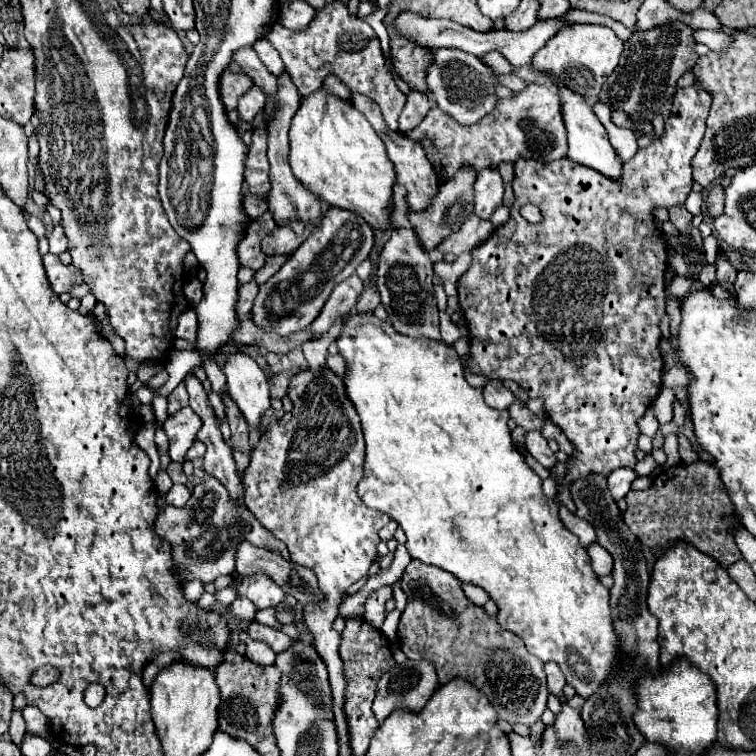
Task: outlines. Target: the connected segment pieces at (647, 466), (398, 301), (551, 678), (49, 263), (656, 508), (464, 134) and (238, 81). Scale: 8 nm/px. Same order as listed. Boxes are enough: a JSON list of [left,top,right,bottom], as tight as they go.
[[634,455,660,477],[378,227,440,339],[544,662,566,703],[44,253,84,295],[624,461,742,569],[406,83,568,183],[218,63,252,111]]

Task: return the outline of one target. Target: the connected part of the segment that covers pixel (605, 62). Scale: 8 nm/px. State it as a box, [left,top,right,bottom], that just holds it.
[534,25,624,99]

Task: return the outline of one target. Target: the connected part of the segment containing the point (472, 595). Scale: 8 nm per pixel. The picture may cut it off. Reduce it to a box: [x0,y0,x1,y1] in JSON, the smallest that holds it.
[462,583,490,605]

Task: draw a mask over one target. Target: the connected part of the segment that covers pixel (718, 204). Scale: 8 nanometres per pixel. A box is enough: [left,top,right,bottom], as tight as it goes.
[704,183,724,217]

